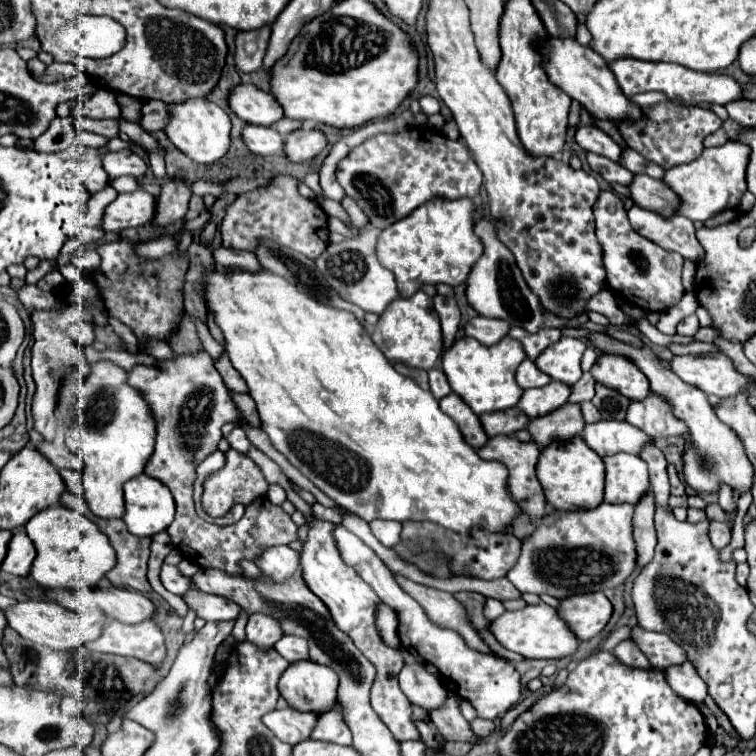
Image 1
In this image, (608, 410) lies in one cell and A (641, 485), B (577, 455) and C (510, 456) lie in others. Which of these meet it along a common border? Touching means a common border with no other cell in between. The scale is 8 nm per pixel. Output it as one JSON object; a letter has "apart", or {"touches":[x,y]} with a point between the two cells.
{"A":"apart","B":"apart","C":"apart"}

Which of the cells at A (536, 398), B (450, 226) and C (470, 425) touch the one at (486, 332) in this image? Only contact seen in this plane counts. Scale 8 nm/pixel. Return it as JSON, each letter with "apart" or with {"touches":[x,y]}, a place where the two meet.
{"A":"apart","B":"apart","C":"apart"}

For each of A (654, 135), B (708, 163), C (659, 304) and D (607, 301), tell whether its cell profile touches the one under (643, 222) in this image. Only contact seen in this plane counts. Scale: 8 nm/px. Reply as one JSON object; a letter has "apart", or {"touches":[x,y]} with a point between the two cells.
{"A":"apart","B":{"touches":[685,216]},"C":{"touches":[650,239]},"D":"apart"}

